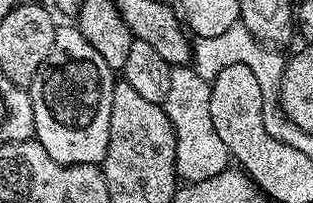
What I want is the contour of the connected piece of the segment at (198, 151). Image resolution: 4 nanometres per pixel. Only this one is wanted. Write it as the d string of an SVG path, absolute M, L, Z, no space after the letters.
M174 66L170 75L170 91L164 101L164 111L176 135L176 171L186 184L211 179L229 167L231 156L220 140L211 120L211 84L192 66Z

